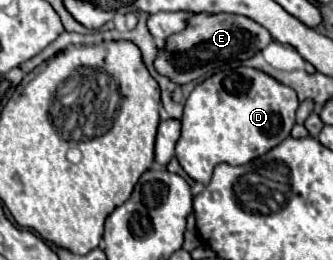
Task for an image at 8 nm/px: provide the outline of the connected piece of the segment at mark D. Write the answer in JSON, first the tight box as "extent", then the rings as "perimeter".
{"extent":[175,67,299,185],"perimeter":[[[237,67],[229,71],[219,71],[211,75],[209,79],[205,79],[203,83],[199,83],[185,101],[183,117],[181,117],[181,137],[175,145],[177,161],[193,181],[207,185],[217,163],[245,165],[265,155],[269,149],[277,147],[281,141],[285,141],[291,133],[291,127],[295,125],[297,107],[299,107],[297,93],[291,87],[277,83],[273,77],[269,77],[267,73],[259,69]]]}

